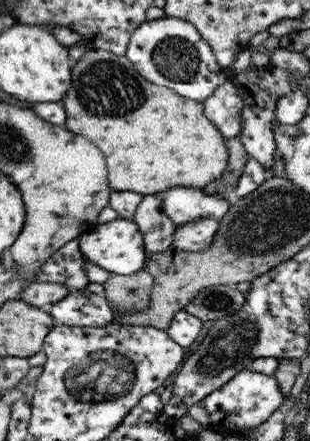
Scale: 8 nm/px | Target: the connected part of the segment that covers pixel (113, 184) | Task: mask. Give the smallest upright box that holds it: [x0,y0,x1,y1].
[61,49,228,196]

